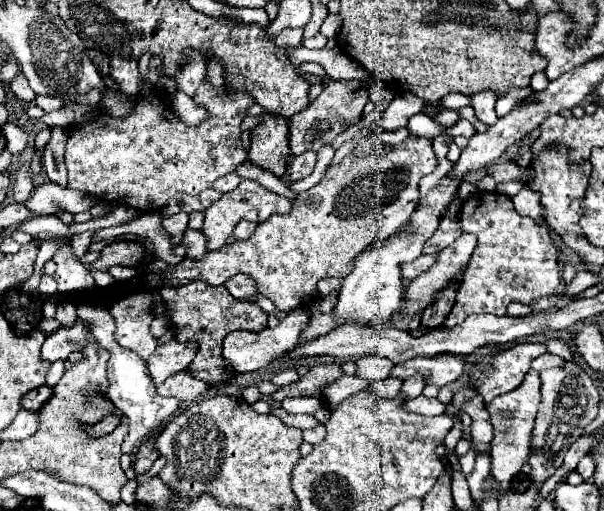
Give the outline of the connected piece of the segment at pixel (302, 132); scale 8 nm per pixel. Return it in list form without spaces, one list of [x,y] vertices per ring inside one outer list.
[[[332,81],[326,85],[326,89],[316,97],[316,101],[310,103],[308,109],[300,111],[288,121],[290,152],[298,156],[308,149],[320,151],[320,147],[330,145],[338,133],[346,129],[348,121],[360,119],[362,109],[368,101],[368,87],[360,81]]]

